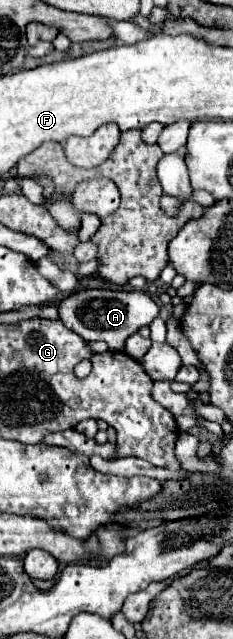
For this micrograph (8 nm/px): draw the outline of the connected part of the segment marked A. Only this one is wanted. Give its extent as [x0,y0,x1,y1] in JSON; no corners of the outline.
[58,289,158,351]

